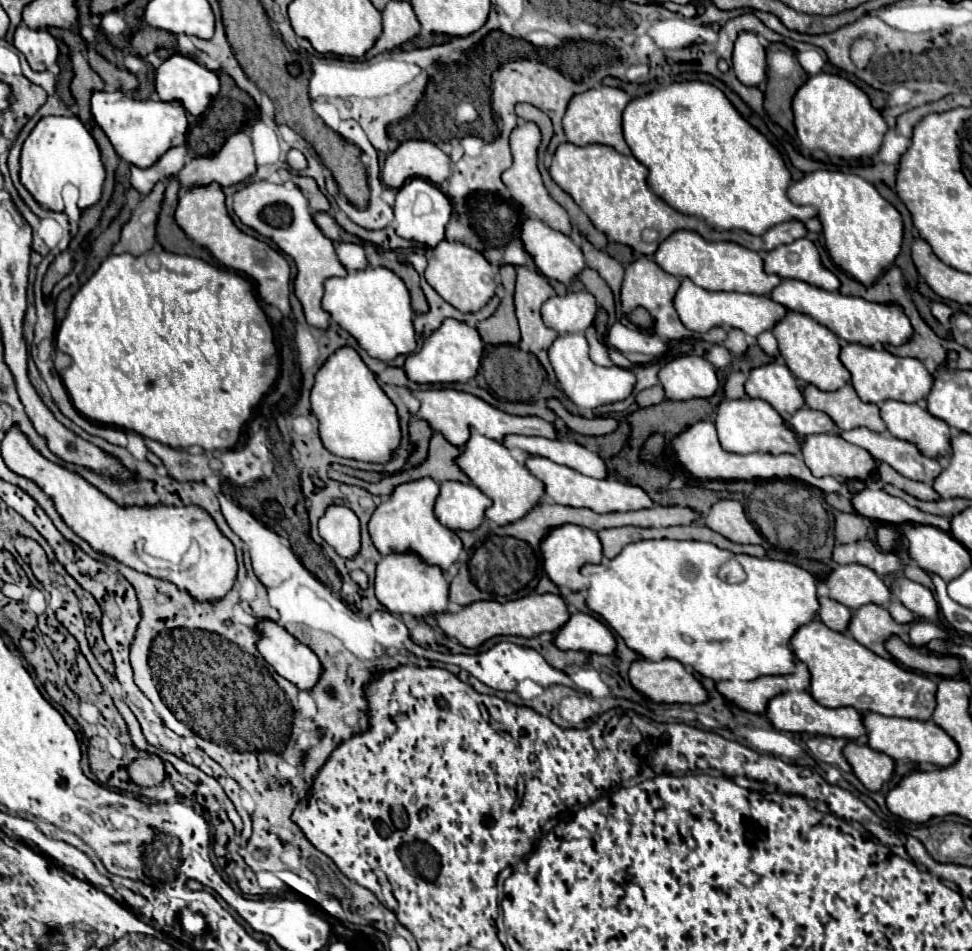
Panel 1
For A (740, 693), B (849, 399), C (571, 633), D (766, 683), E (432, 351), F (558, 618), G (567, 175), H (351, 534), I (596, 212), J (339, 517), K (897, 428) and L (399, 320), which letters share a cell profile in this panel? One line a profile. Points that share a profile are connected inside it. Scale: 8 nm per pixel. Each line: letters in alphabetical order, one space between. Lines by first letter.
A D
B
C
E
F
G I
H J
K
L

